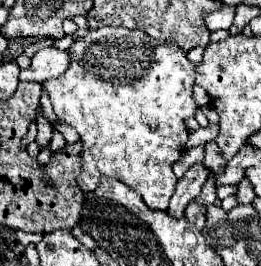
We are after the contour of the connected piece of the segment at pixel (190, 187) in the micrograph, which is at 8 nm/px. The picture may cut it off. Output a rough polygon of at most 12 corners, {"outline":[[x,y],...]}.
{"outline":[[197,162],[177,182],[167,213],[183,217],[185,207],[201,193],[208,168]]}

